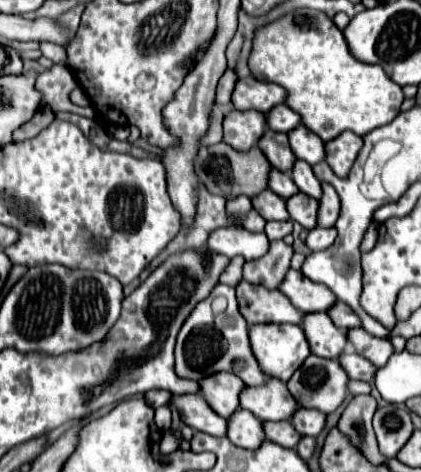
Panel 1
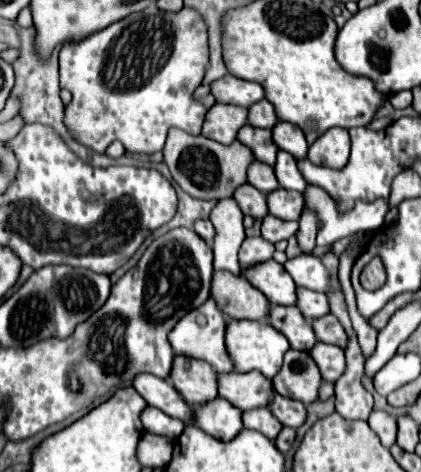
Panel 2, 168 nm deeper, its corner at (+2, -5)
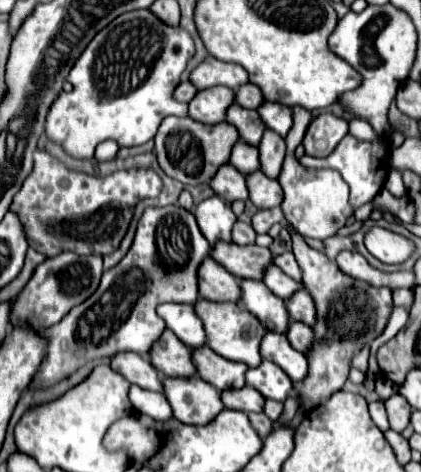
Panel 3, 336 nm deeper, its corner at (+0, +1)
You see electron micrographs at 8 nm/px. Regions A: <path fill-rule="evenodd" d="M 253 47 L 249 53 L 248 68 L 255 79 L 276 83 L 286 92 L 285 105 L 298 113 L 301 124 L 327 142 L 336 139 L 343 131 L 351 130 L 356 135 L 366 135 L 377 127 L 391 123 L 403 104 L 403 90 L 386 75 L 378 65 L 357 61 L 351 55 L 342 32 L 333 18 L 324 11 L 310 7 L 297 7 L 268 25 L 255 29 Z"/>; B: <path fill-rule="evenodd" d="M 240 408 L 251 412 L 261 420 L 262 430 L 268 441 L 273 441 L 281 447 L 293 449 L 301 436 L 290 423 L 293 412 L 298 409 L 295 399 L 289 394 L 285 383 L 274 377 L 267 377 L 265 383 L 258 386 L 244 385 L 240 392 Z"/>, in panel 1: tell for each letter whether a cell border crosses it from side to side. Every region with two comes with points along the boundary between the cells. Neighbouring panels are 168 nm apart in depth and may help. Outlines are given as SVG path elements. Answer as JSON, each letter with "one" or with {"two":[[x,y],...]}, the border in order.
{"A":"one","B":{"two":[[289,420],[264,420],[262,422]]}}

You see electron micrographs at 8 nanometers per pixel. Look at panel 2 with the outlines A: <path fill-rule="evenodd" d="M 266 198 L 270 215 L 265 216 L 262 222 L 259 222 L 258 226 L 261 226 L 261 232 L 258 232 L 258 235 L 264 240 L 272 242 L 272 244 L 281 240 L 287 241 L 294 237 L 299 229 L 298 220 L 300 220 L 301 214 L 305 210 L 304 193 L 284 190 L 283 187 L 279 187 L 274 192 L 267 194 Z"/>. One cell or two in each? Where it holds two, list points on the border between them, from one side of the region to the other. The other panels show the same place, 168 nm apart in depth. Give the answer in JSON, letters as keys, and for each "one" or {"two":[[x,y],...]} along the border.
{"A":{"two":[[270,215],[284,219],[297,222]]}}

